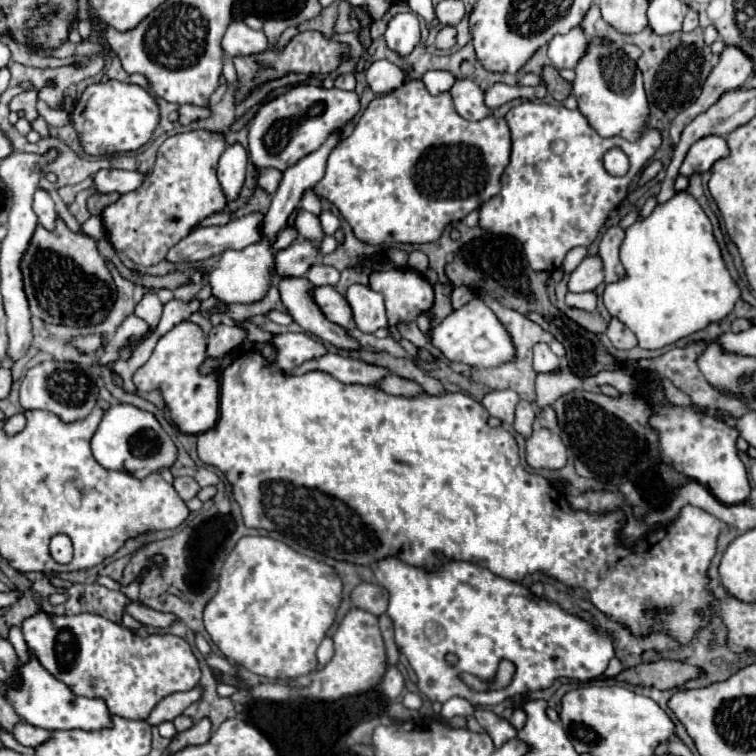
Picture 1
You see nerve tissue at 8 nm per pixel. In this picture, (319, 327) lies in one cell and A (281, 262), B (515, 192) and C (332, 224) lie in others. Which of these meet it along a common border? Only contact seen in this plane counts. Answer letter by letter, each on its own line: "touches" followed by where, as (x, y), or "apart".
A: touches (290, 276)
B: apart
C: apart

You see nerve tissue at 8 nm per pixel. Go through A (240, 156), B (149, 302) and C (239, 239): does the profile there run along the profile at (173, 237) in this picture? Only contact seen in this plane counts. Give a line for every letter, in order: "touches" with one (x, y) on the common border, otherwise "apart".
A: touches (217, 175)
B: apart
C: touches (179, 241)

